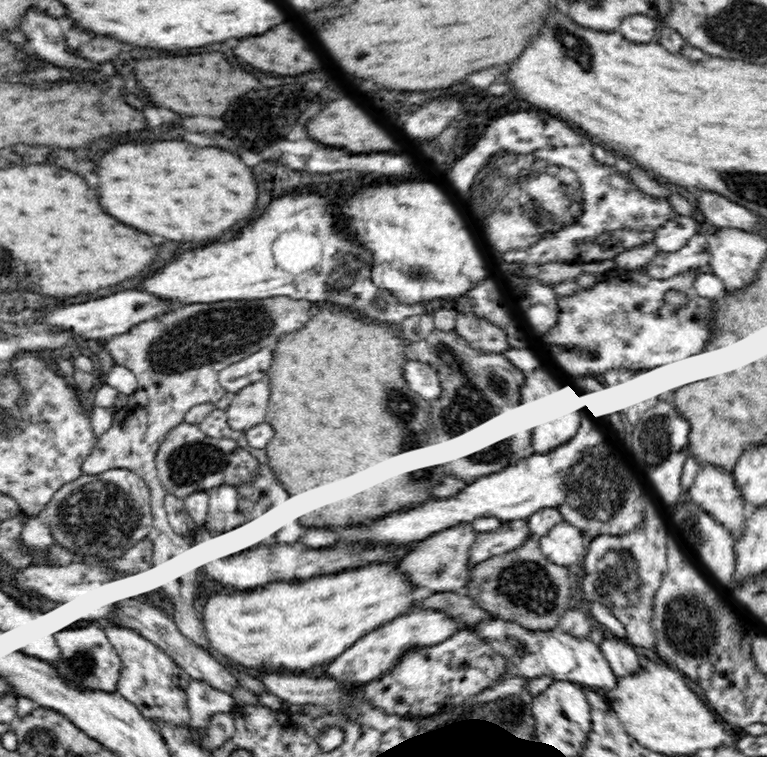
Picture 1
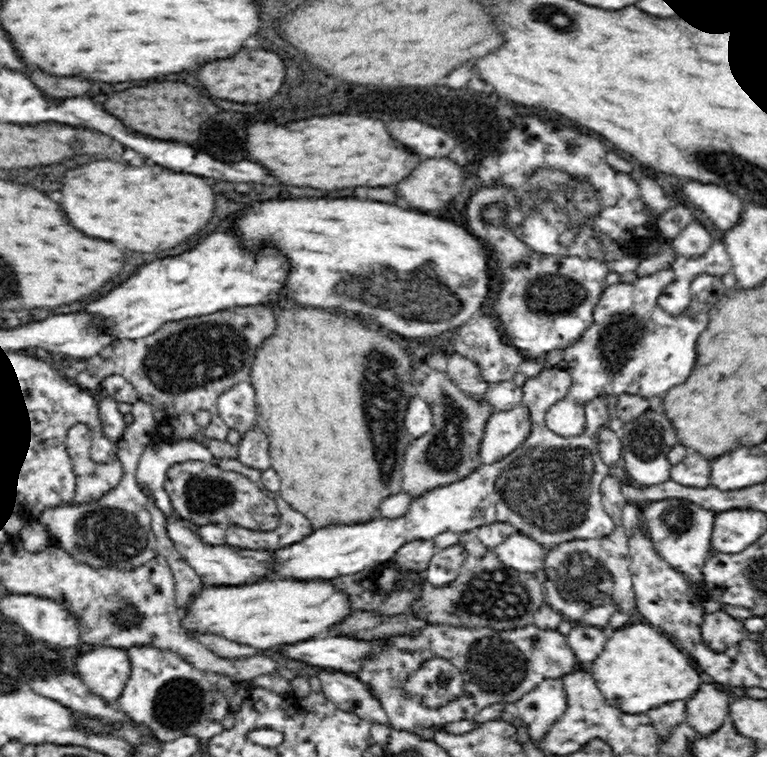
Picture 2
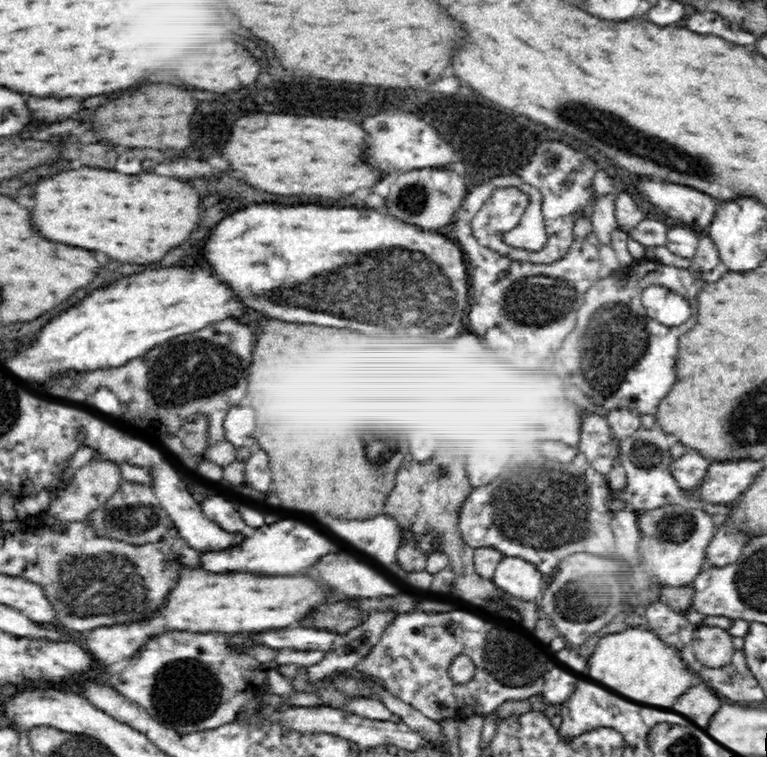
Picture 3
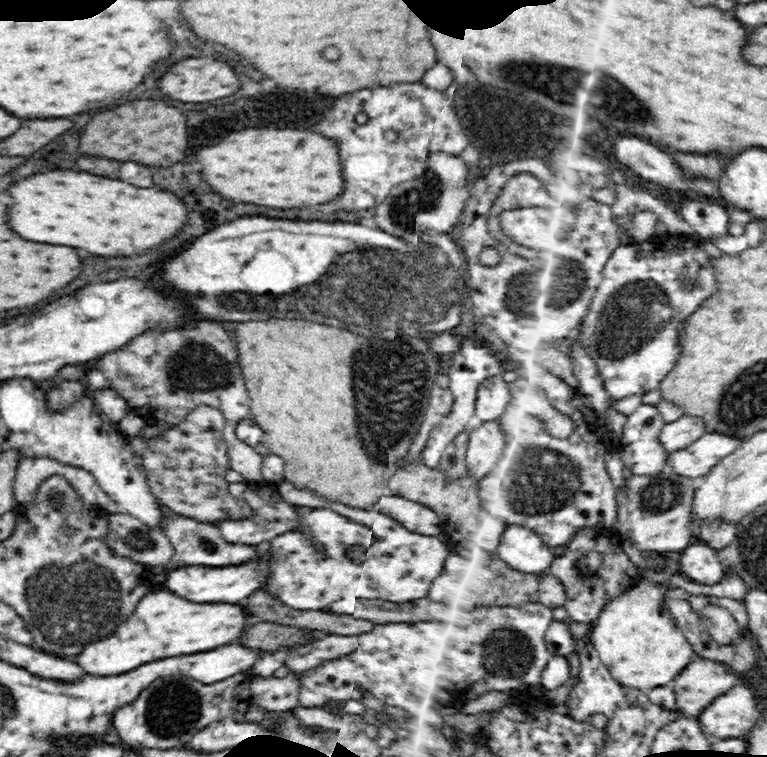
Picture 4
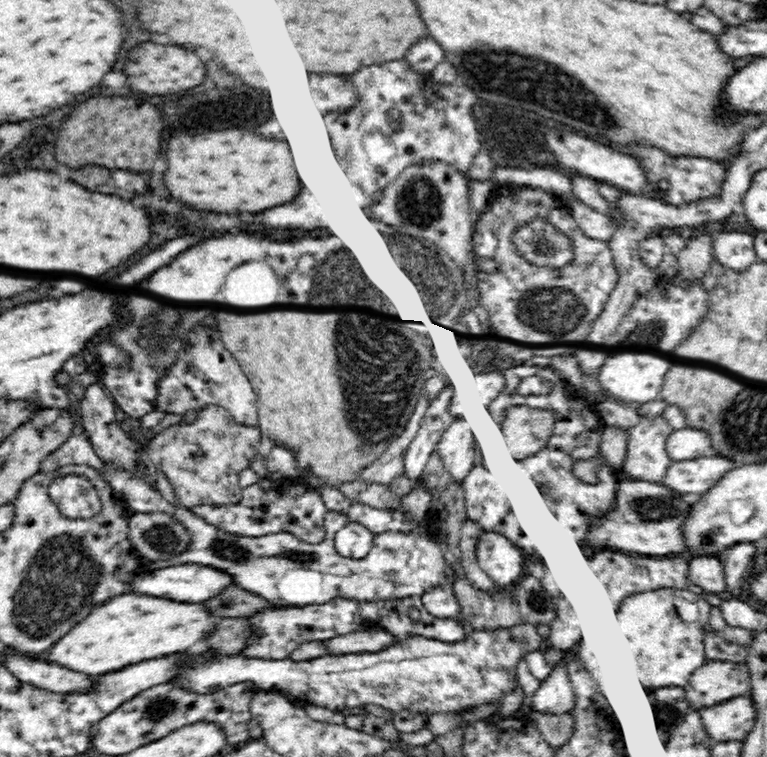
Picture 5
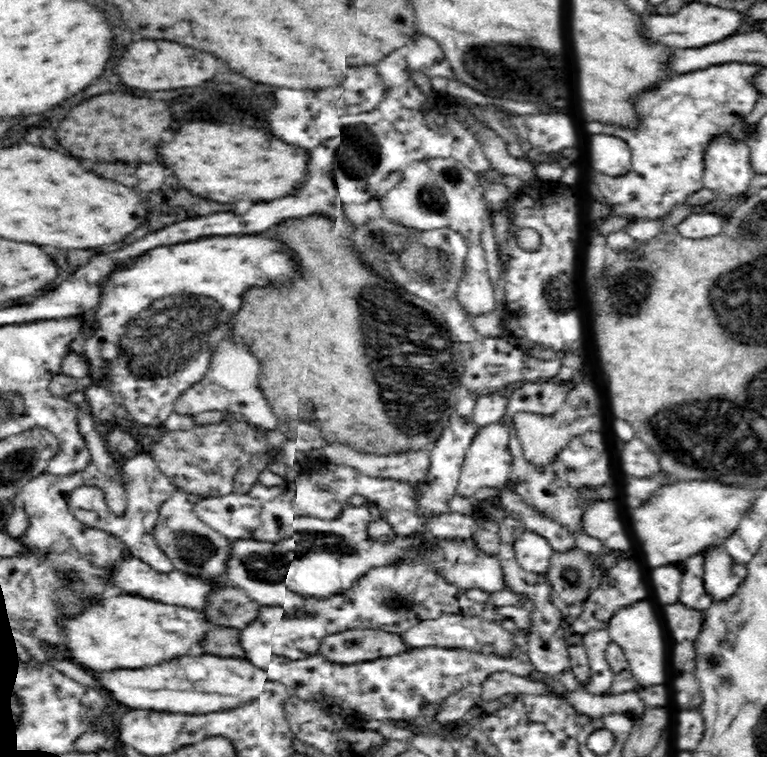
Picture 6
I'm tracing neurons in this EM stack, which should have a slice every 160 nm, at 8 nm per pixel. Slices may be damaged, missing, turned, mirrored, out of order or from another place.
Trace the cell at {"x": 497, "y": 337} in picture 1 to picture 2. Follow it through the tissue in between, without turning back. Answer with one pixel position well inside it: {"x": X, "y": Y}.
{"x": 464, "y": 374}

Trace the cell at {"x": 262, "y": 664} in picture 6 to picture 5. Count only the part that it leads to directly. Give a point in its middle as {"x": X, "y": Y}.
{"x": 278, "y": 630}

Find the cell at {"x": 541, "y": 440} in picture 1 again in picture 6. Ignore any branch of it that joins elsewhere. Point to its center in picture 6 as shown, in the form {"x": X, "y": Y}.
{"x": 488, "y": 462}

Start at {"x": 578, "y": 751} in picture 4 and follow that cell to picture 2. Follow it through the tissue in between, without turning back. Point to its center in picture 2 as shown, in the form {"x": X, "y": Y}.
{"x": 492, "y": 751}

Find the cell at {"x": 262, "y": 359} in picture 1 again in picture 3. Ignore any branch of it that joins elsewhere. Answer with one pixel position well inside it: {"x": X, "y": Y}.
{"x": 241, "y": 423}

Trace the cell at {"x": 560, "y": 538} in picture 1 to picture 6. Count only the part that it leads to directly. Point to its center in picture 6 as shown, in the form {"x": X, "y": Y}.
{"x": 533, "y": 553}

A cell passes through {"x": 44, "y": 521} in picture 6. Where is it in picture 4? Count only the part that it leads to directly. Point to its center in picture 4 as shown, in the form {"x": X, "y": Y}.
{"x": 58, "y": 574}

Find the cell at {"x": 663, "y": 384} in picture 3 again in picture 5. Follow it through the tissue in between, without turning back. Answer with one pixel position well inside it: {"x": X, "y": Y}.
{"x": 659, "y": 322}

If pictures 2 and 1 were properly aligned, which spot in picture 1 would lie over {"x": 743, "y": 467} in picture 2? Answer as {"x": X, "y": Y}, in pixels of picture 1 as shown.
{"x": 755, "y": 477}

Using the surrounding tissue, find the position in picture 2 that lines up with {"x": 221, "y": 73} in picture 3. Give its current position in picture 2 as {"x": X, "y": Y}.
{"x": 228, "y": 78}

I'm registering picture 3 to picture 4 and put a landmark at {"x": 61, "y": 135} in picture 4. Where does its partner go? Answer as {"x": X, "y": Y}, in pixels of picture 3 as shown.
{"x": 58, "y": 124}

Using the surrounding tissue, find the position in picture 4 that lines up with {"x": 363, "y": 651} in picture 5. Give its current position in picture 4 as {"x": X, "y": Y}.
{"x": 370, "y": 640}

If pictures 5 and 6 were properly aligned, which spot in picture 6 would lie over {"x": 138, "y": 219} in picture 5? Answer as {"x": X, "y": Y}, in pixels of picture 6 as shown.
{"x": 159, "y": 201}

